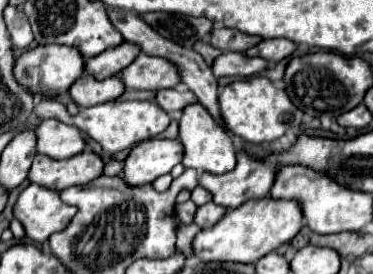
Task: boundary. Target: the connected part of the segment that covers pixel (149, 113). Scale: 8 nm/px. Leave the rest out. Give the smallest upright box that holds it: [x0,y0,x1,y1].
[34,98,170,156]

